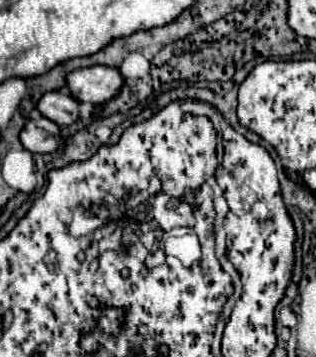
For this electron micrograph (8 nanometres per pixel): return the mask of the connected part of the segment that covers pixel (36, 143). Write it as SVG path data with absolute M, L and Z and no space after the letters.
M46 117L30 119L20 131L20 143L30 153L52 153L60 141L60 127Z

